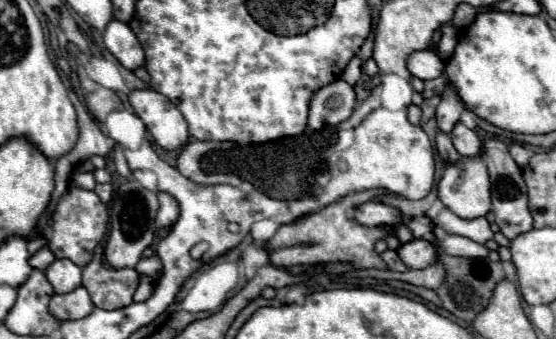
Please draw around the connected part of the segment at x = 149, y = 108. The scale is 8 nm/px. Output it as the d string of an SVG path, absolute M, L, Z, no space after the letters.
M133 89L129 103L161 147L179 149L189 141L189 129L181 111L165 95L153 89Z

